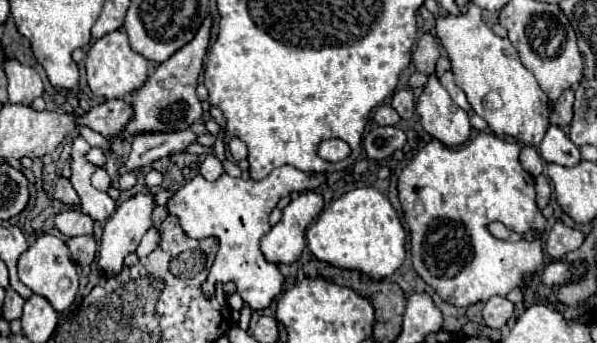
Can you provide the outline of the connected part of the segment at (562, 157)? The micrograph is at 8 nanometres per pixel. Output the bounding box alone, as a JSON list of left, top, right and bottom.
[538,126,580,166]

